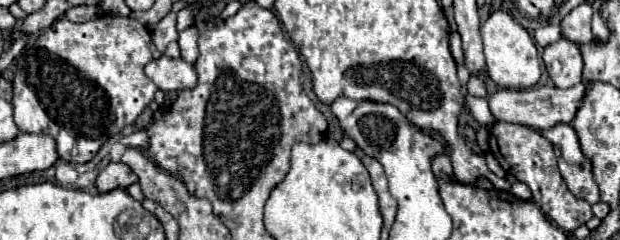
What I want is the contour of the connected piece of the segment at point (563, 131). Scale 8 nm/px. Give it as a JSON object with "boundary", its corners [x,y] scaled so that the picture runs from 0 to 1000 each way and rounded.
{"boundary":[[[897,517],[890,533],[868,542],[868,558],[884,575],[897,617],[900,700],[919,800],[952,850],[968,842],[968,800],[955,742],[955,675],[942,650],[929,542],[919,517]]]}

